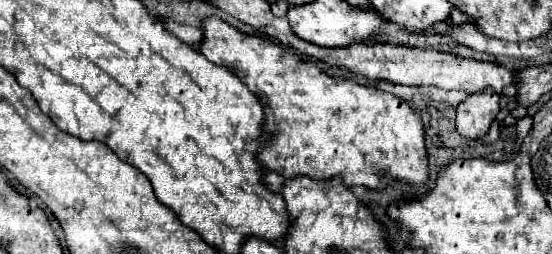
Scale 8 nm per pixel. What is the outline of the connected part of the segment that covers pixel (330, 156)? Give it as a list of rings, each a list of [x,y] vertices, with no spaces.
[[[219,18],[205,20],[203,34],[205,36],[199,52],[213,64],[235,72],[251,92],[267,102],[265,132],[271,142],[259,152],[259,160],[267,170],[277,172],[283,178],[309,176],[313,180],[329,180],[339,176],[347,186],[365,186],[369,190],[383,190],[387,186],[383,182],[387,174],[401,184],[425,184],[429,180],[421,116],[401,98],[371,86],[355,84],[353,80],[335,80],[323,74],[313,62],[301,60],[299,56],[283,50],[273,40],[265,36],[241,34]]]

